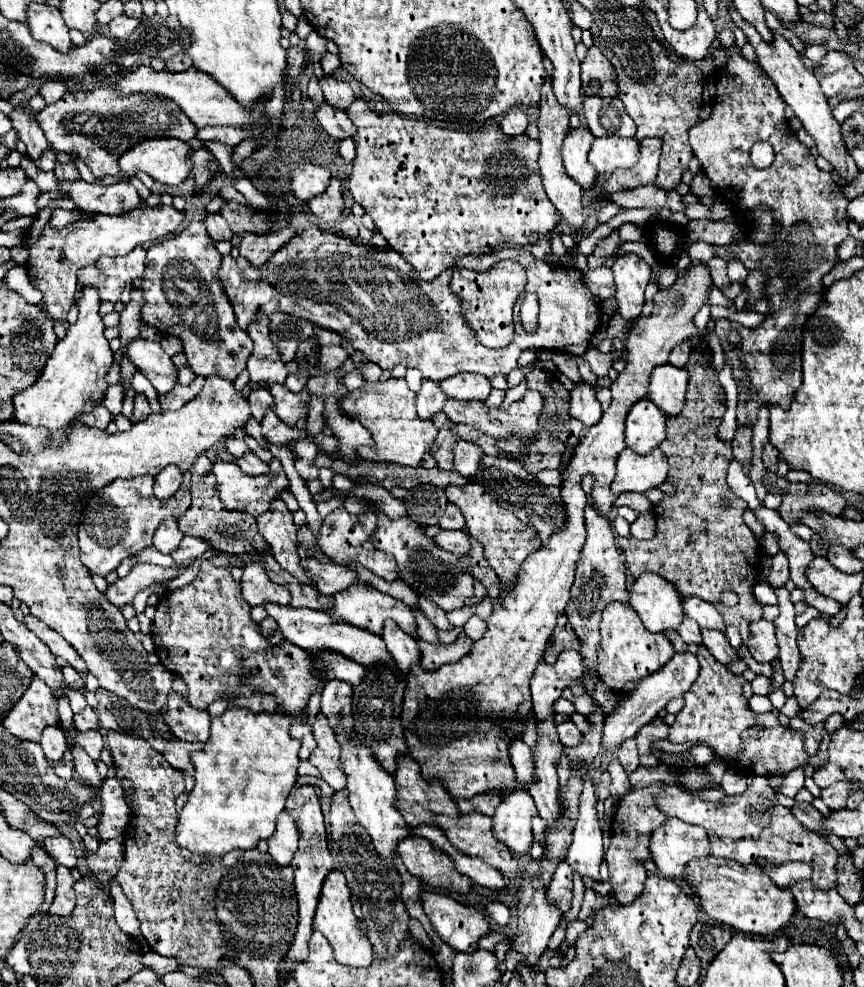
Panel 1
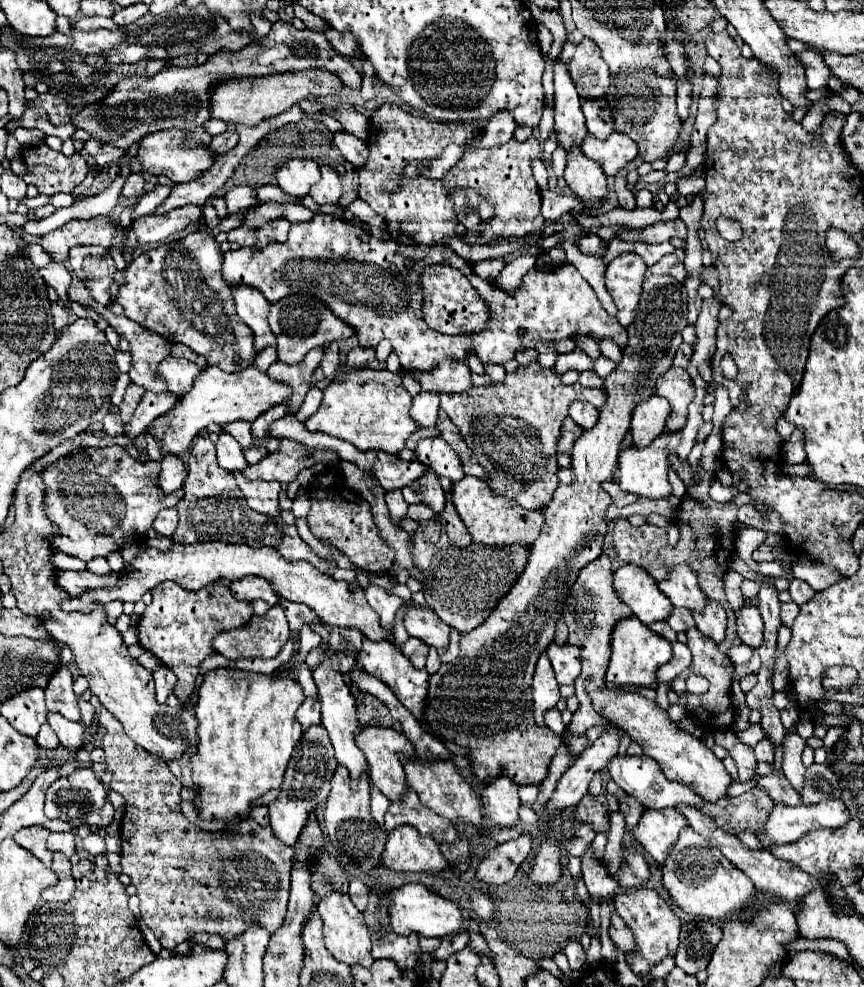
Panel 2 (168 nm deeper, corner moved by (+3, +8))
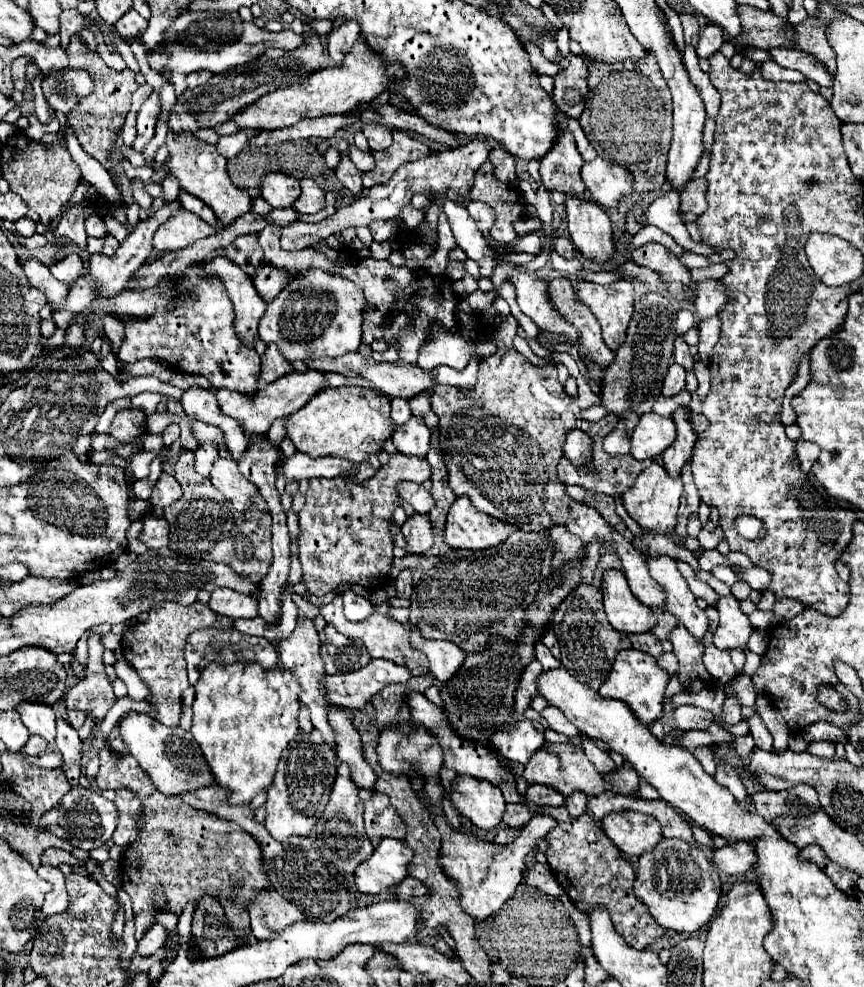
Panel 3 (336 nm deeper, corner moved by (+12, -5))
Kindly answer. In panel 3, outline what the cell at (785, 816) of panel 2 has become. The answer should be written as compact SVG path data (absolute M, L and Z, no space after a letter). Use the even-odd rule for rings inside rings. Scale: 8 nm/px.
M735 842L727 844L719 850L713 850L713 864L725 872L725 874L745 874L753 868L753 862L757 860L755 850L747 842Z

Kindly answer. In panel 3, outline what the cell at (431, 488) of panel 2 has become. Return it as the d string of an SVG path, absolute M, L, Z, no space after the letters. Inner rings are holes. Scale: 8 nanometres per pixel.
M415 514L413 518L409 518L403 528L401 528L403 536L405 536L405 552L407 554L427 554L433 546L433 532L431 532L431 524L429 518L425 514Z

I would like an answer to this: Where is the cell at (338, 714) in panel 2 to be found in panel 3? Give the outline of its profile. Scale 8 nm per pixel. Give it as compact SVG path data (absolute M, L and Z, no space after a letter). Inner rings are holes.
M299 618L295 630L293 630L287 638L281 638L281 640L277 642L277 654L279 654L279 662L281 662L287 670L291 670L293 676L295 676L295 680L299 682L299 686L301 686L301 690L299 690L299 702L305 704L305 706L311 710L311 722L313 722L313 726L315 726L315 728L323 734L323 738L335 748L335 744L333 744L335 734L333 734L333 730L331 730L331 726L329 726L329 722L327 722L327 706L329 706L329 702L325 700L325 696L323 696L321 690L319 690L321 680L323 680L323 676L325 676L325 670L323 670L323 660L321 660L321 656L319 656L319 634L317 634L317 630L315 630L315 626L313 626L313 620L309 620L309 618Z

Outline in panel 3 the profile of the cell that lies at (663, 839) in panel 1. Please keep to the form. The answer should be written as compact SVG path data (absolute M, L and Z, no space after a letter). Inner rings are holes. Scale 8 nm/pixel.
M613 812L601 820L603 834L625 856L641 856L661 840L659 822L641 812Z

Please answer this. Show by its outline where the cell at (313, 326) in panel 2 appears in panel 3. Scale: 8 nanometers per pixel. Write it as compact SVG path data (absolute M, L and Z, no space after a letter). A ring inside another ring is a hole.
M307 270L291 280L291 284L267 304L259 322L259 338L265 344L277 344L289 362L343 356L361 346L361 322L367 308L369 302L363 290L351 280L325 270Z

